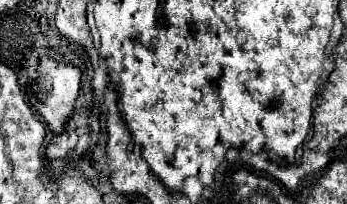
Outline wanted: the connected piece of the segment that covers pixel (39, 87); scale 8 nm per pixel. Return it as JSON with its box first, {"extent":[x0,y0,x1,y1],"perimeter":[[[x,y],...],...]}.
{"extent":[27,57,81,133],"perimeter":[[[41,57],[37,67],[37,79],[33,79],[27,87],[27,99],[41,113],[41,117],[47,121],[53,133],[61,133],[65,129],[65,119],[73,115],[75,99],[79,95],[79,83],[81,83],[79,67],[65,61],[57,61],[53,57]]]}

